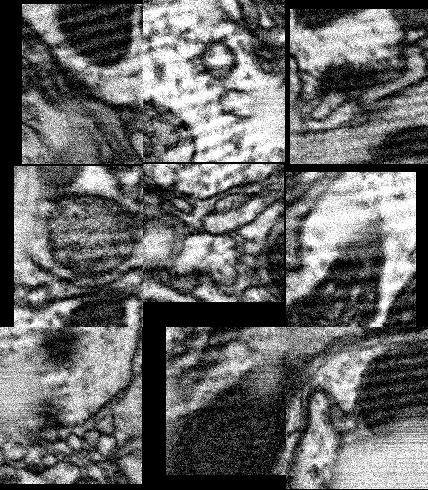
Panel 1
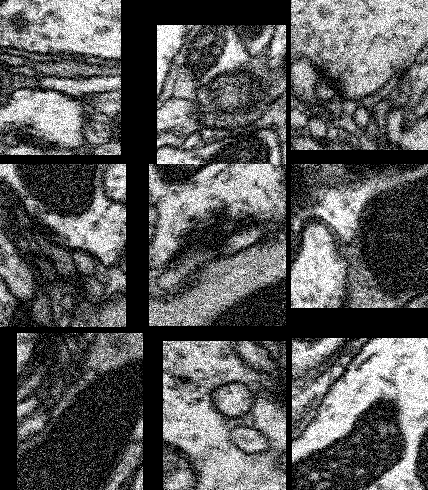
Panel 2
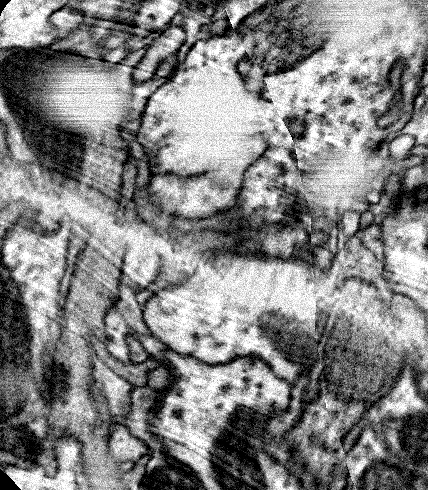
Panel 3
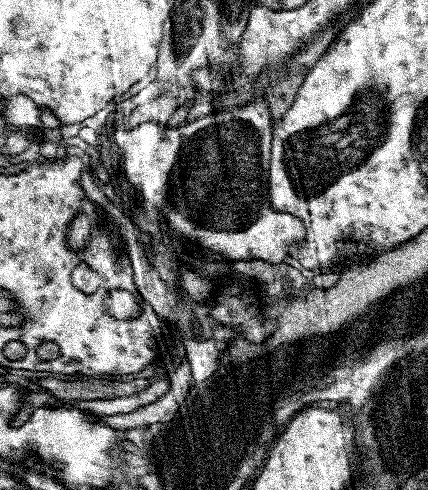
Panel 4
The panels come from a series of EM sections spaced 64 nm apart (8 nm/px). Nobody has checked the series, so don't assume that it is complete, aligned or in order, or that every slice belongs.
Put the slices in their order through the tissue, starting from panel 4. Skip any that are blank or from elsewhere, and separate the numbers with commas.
4, 2, 1, 3

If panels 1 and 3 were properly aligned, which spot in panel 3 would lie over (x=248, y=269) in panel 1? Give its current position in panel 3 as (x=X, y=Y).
(x=94, y=37)

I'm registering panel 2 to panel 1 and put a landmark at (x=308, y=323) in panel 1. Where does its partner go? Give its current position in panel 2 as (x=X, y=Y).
(x=327, y=474)

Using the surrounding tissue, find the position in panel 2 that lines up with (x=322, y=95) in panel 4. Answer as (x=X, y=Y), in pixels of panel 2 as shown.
(x=331, y=420)

